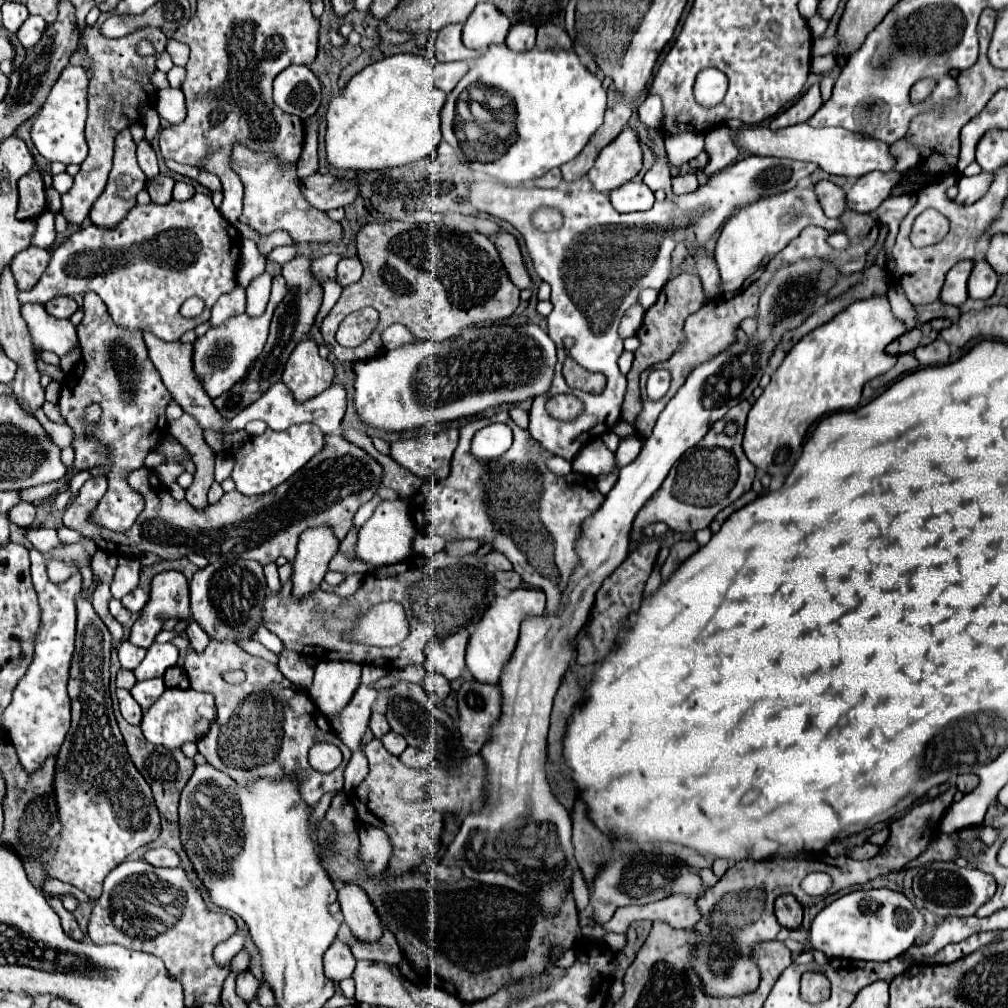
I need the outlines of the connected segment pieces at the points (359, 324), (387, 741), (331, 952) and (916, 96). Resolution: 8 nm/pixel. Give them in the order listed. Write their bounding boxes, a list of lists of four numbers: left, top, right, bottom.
[[336,309,378,347],[380,731,406,755],[324,939,356,983],[910,79,934,101]]

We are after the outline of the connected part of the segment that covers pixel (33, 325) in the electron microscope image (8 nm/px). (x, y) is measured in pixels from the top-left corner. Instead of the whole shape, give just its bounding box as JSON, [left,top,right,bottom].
[22,305,78,357]

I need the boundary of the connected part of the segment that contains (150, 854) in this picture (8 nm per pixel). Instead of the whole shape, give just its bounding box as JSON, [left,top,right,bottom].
[144,849,178,867]

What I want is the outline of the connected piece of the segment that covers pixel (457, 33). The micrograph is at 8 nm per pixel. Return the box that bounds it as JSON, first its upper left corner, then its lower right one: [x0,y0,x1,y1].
[436,25,478,61]

